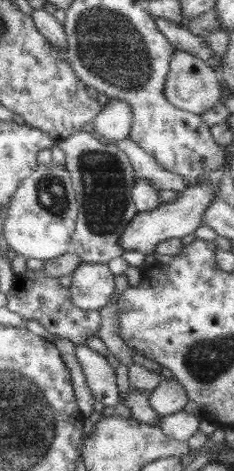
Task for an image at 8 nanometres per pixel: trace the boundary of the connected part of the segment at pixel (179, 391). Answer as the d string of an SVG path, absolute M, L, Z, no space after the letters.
M175 376L161 379L149 397L153 407L164 417L184 410L189 400L186 389Z

